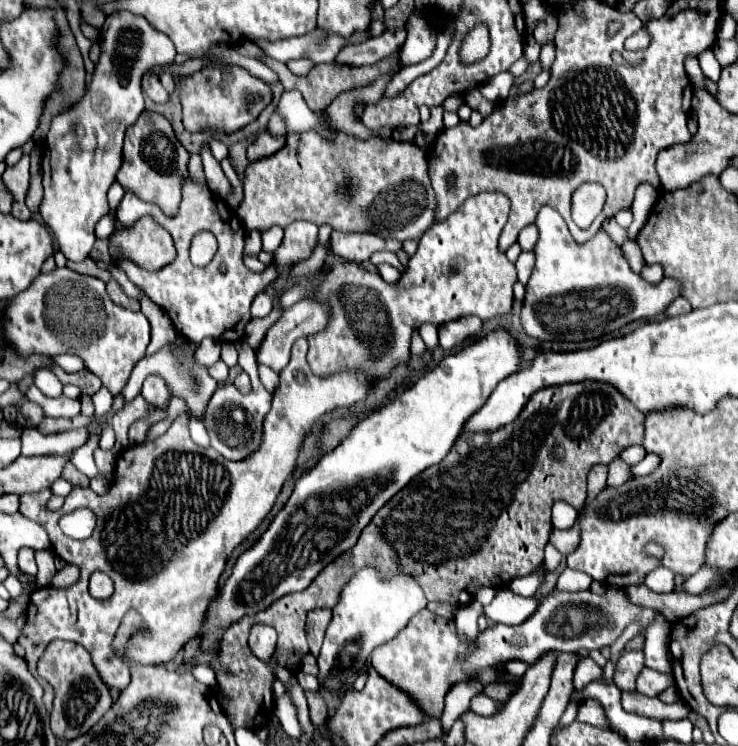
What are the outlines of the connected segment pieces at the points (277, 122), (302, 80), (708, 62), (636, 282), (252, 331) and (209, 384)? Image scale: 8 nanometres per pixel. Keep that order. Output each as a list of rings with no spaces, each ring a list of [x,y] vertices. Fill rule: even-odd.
[[[278,110],[270,116],[268,132],[270,132],[272,136],[284,136],[284,134],[286,134],[286,122],[284,122],[284,118],[280,116],[280,112],[278,112]]]
[[[396,50],[390,56],[382,58],[380,62],[376,62],[376,66],[374,64],[372,66],[346,66],[346,64],[336,64],[334,66],[334,62],[330,62],[330,64],[316,64],[308,76],[296,76],[296,74],[292,74],[288,70],[286,64],[276,62],[272,58],[262,58],[262,62],[268,64],[278,74],[278,78],[280,78],[280,82],[282,82],[284,88],[296,88],[296,90],[300,90],[310,108],[326,108],[328,102],[334,100],[338,94],[342,94],[346,90],[352,90],[352,88],[370,86],[378,76],[392,74],[394,70],[398,70],[400,68],[400,50]]]
[[[706,50],[704,52],[704,56],[698,56],[698,60],[700,60],[700,68],[702,68],[702,72],[710,78],[710,80],[718,80],[720,78],[720,72],[722,72],[722,66],[718,64],[718,60],[716,60],[716,56],[714,56],[714,52],[712,50]]]
[[[544,206],[538,212],[536,226],[540,230],[536,252],[536,266],[526,284],[522,306],[522,328],[528,336],[538,340],[588,340],[600,338],[612,330],[620,330],[628,322],[642,318],[656,318],[682,296],[682,282],[664,276],[662,282],[652,284],[636,274],[620,244],[616,244],[606,230],[578,244],[568,232],[562,216]]]
[[[278,300],[274,302],[274,310],[266,316],[266,318],[252,318],[246,324],[246,342],[256,350],[256,344],[260,344],[260,338],[264,338],[264,330],[268,330],[268,326],[272,326],[272,322],[276,322],[276,318],[280,318],[280,310],[278,310]]]
[[[166,346],[164,350],[160,350],[160,352],[152,354],[152,356],[142,358],[142,360],[136,364],[136,368],[132,370],[132,376],[130,376],[128,384],[122,388],[120,396],[124,398],[126,404],[132,402],[132,400],[140,394],[142,382],[144,382],[146,374],[160,374],[160,376],[166,380],[168,388],[174,392],[174,396],[184,398],[184,400],[188,402],[188,410],[190,410],[194,416],[202,418],[202,414],[204,414],[204,410],[206,410],[206,404],[208,404],[208,398],[214,394],[218,382],[206,372],[204,366],[196,366],[192,358],[174,358],[174,356],[170,354],[170,348],[172,348],[172,346]]]

